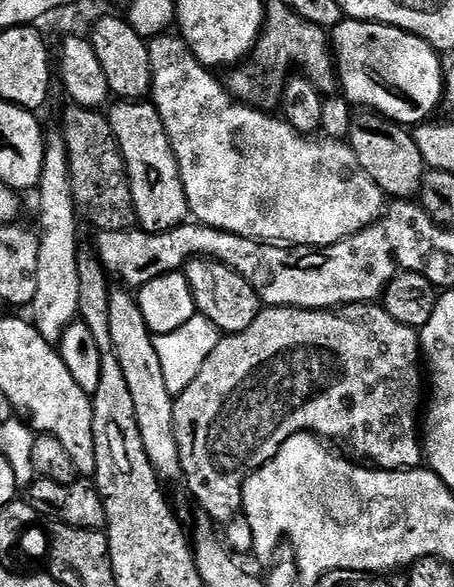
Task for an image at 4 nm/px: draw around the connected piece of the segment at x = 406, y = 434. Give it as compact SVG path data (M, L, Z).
M357 304L344 312L334 312L332 309L300 310L297 306L265 306L247 328L238 334L224 335L218 341L215 352L207 356L203 368L199 368L199 376L187 384L182 394L176 395L173 403L173 435L179 448L183 482L189 485L194 500L201 505L200 509L210 520L217 524L228 524L238 517L242 509L241 497L246 476L275 457L281 445L296 434L308 432L322 440L334 438L337 442L346 442L358 454L358 459L368 460L374 467L383 470L417 468L423 462L423 442L419 437L419 411L422 406L423 355L418 331L393 319L381 304Z

